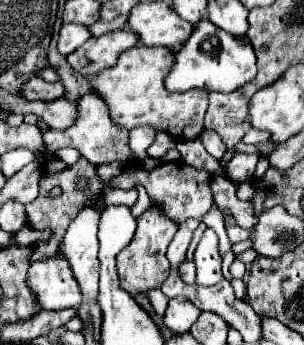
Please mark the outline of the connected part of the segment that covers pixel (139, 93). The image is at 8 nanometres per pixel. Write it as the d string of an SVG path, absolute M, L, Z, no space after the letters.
M139 45L125 51L117 65L89 77L95 93L99 93L109 105L111 119L125 129L139 125L153 125L157 131L167 131L175 139L197 139L203 131L203 115L207 111L207 91L193 89L185 93L171 93L165 89L165 77L173 65L173 51L167 47Z

